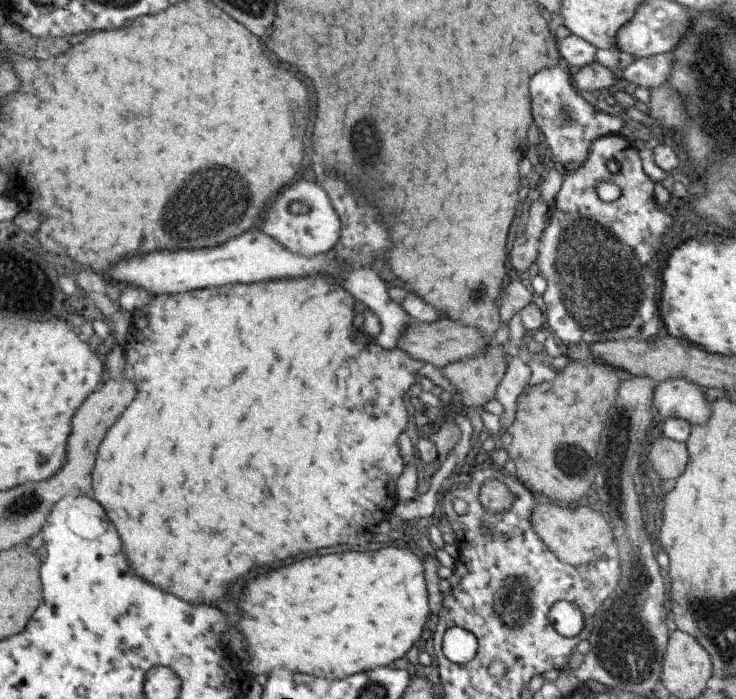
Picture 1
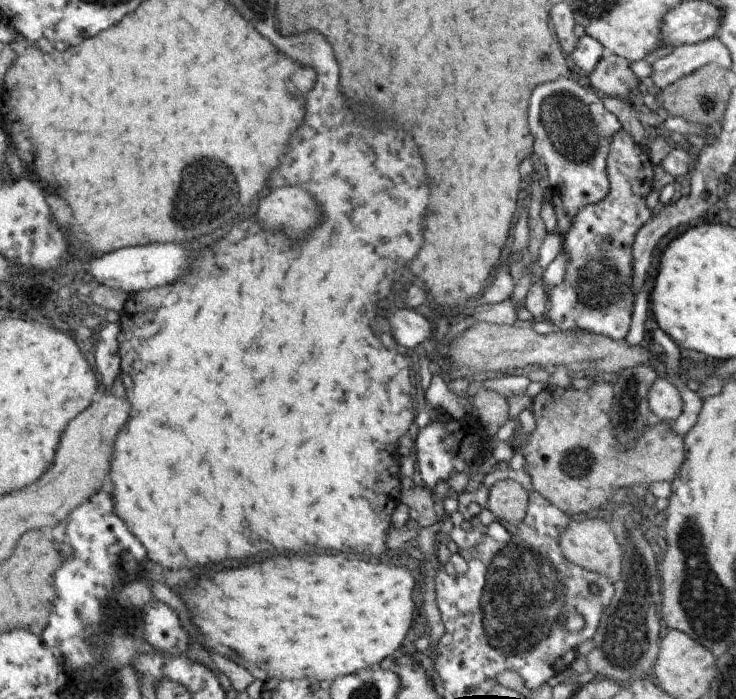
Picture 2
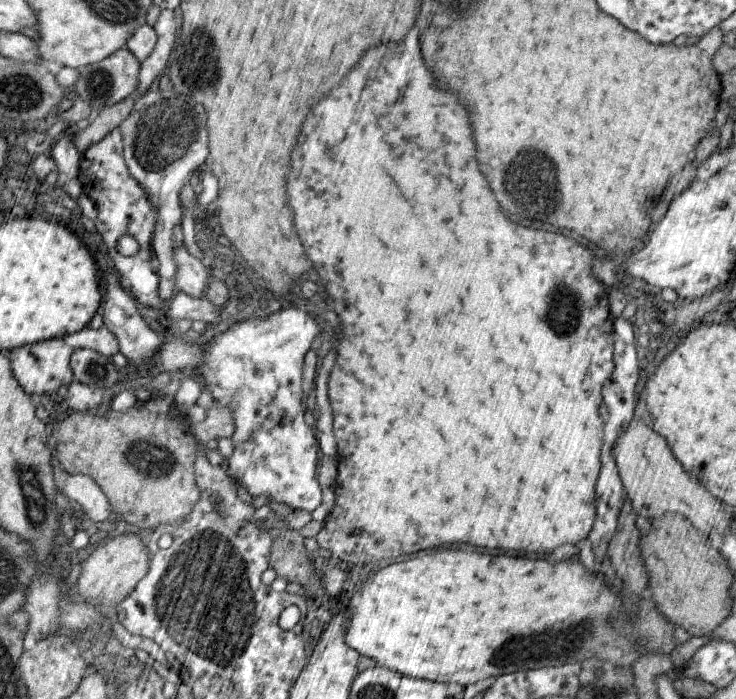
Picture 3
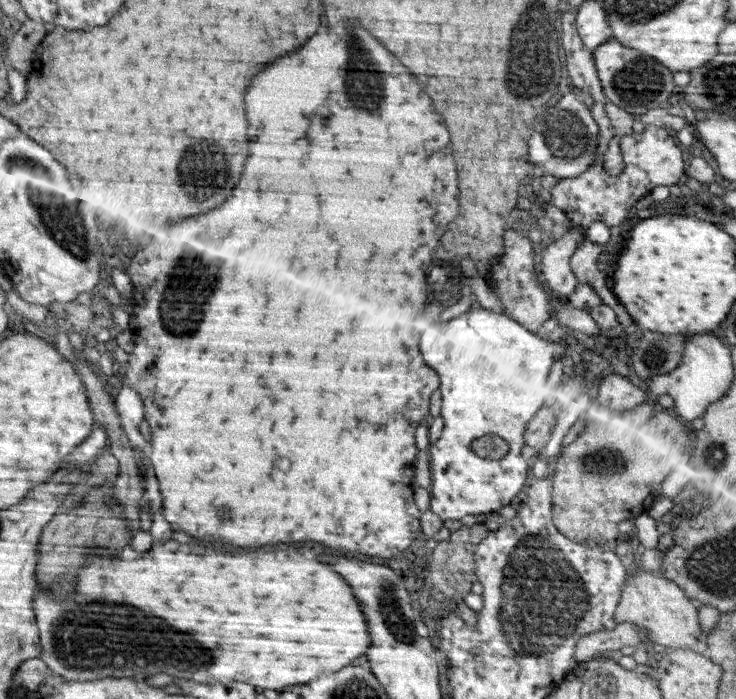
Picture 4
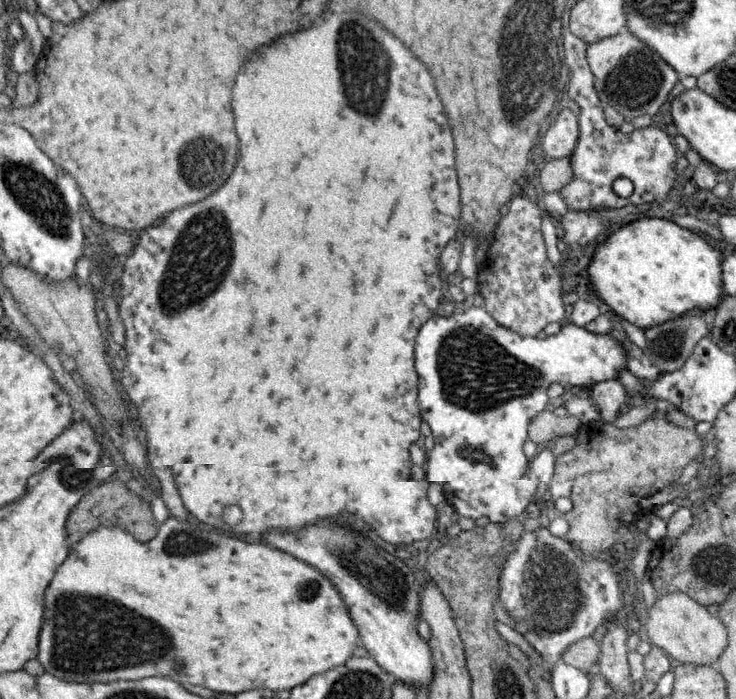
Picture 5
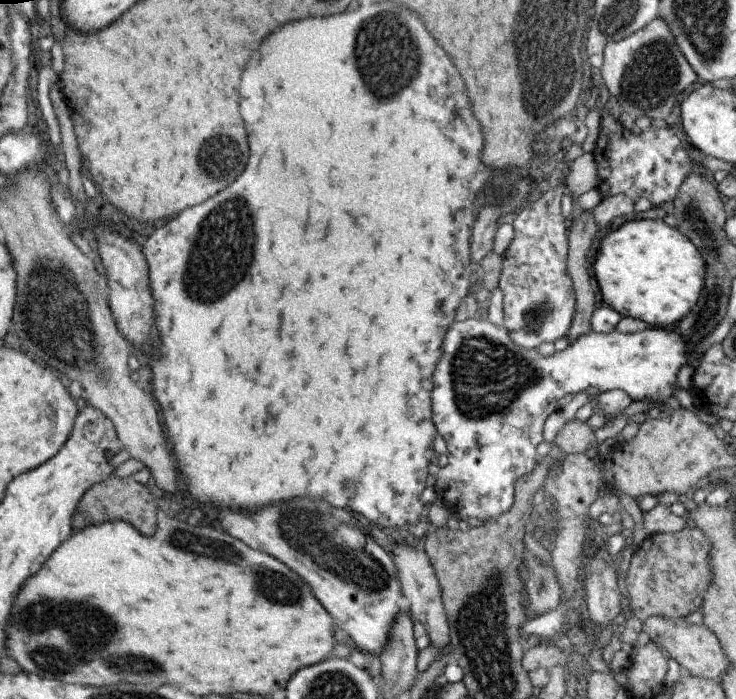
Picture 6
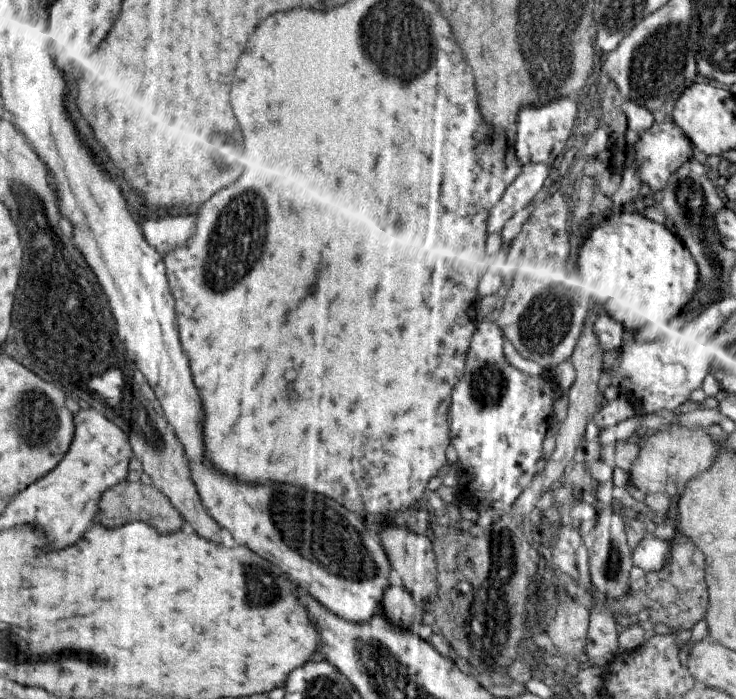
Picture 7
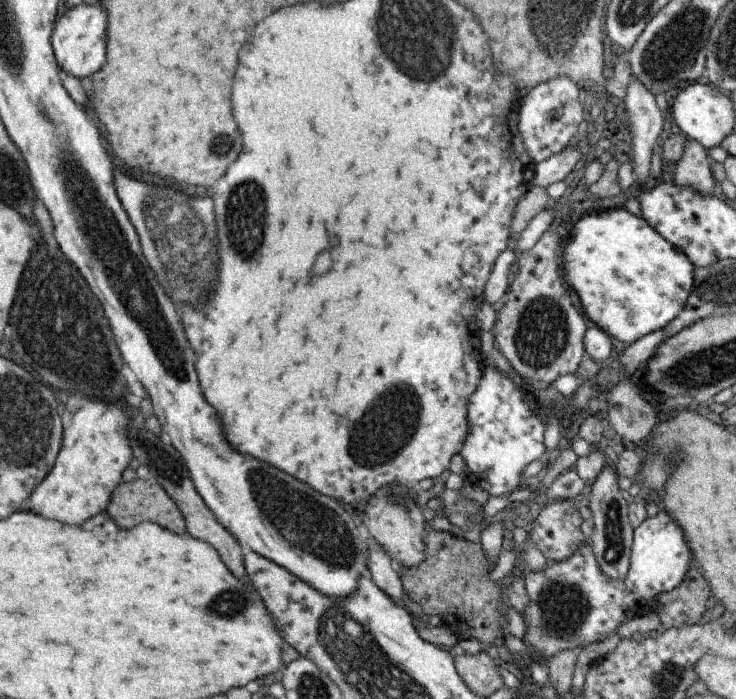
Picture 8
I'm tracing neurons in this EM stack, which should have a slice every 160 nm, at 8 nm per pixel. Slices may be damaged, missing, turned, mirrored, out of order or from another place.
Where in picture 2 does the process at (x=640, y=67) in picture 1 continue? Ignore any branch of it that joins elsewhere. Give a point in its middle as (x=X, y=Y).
(x=685, y=59)

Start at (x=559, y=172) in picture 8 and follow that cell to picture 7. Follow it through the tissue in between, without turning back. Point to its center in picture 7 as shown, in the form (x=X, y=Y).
(x=536, y=176)

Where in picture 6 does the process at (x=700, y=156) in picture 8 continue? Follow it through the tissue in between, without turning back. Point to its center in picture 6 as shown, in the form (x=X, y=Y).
(x=700, y=217)

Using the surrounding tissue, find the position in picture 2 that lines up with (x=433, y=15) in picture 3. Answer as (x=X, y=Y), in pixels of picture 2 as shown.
(x=302, y=15)

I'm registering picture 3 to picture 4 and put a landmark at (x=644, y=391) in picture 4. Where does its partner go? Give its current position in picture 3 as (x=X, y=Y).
(x=87, y=393)

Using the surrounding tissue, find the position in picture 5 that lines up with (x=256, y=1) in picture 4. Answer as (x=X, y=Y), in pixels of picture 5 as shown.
(x=250, y=2)

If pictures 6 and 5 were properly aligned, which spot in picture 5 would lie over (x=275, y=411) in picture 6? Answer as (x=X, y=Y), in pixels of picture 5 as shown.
(x=265, y=410)

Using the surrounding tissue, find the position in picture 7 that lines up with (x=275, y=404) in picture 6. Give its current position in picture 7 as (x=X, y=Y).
(x=279, y=406)

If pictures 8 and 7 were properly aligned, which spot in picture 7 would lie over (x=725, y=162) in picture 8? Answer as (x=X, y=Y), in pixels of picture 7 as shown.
(x=721, y=160)

